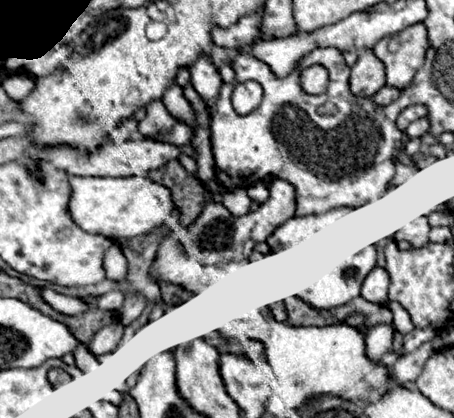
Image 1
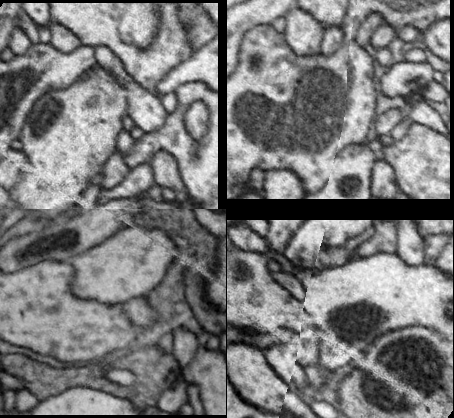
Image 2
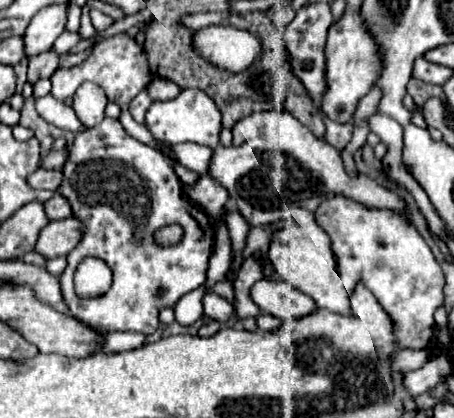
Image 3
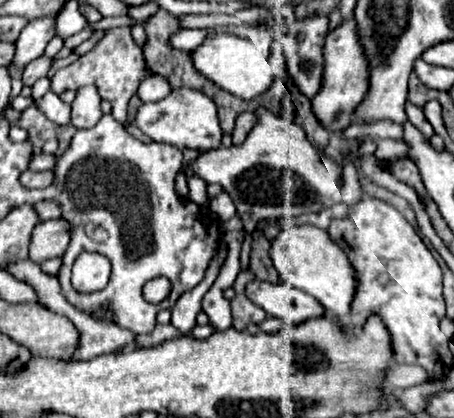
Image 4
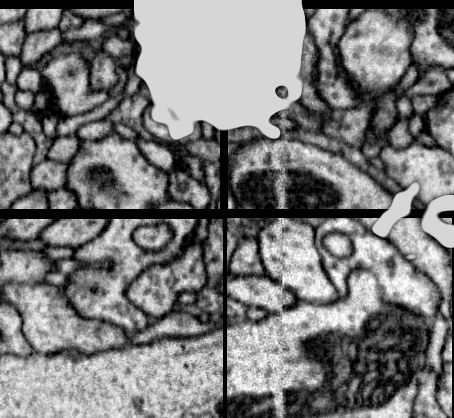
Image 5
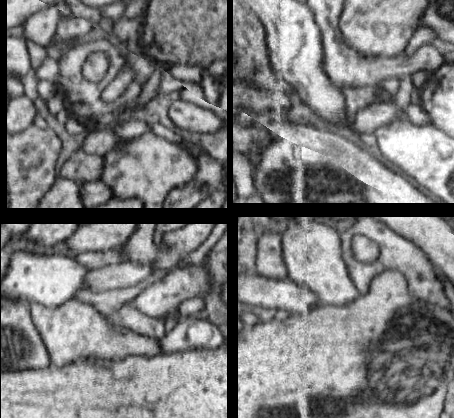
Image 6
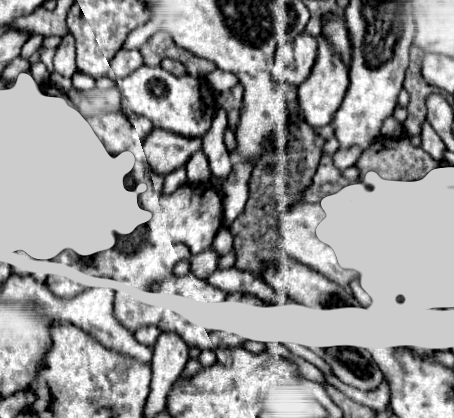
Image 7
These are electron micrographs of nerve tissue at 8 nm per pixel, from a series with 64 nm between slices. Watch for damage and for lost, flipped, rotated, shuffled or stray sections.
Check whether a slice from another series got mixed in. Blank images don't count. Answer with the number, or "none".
none

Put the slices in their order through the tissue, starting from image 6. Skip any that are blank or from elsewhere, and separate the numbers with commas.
6, 5, 3, 4, 1, 2, 7

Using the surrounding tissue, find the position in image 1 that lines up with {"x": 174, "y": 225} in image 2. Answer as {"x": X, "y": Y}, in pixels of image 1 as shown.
{"x": 176, "y": 189}

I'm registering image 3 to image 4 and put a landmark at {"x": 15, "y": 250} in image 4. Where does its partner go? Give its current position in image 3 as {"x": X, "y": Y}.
{"x": 17, "y": 252}

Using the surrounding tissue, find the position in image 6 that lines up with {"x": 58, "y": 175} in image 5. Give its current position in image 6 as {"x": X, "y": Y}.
{"x": 83, "y": 170}

